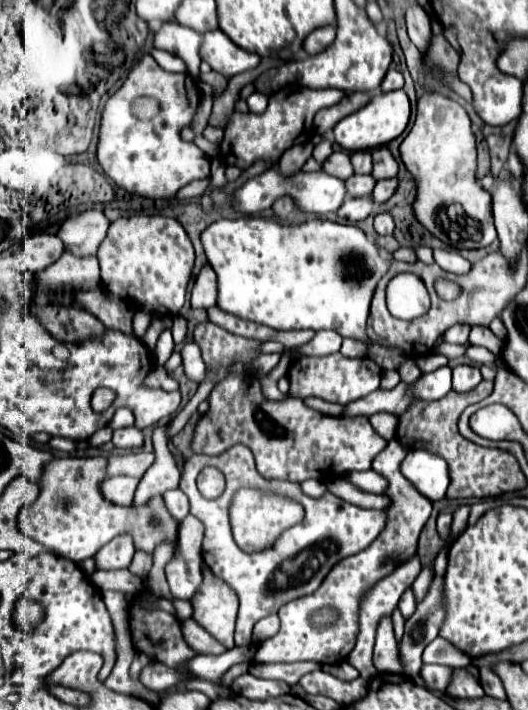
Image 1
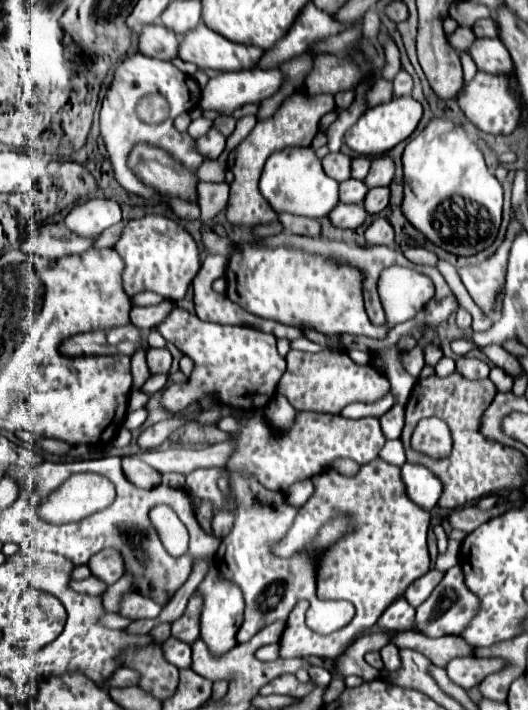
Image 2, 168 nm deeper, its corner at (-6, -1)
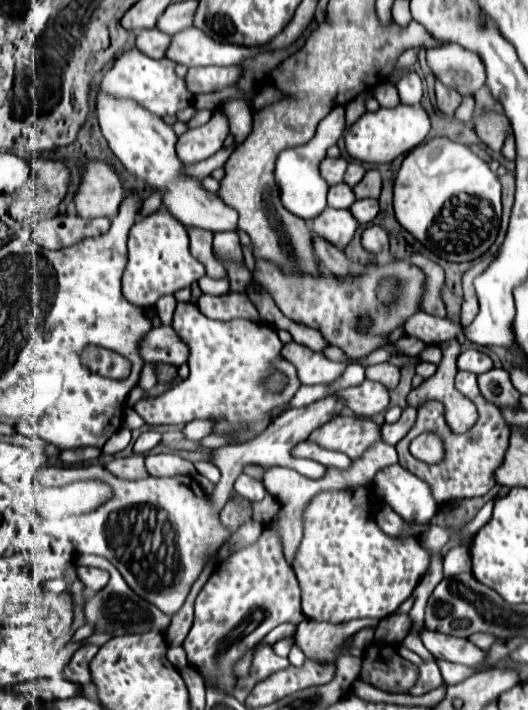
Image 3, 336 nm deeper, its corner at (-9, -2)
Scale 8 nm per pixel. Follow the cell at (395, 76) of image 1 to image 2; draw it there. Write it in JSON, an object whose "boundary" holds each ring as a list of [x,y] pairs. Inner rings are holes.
{"boundary":[[[400,70],[394,78],[394,96],[410,96],[412,92],[412,76],[406,70]]]}

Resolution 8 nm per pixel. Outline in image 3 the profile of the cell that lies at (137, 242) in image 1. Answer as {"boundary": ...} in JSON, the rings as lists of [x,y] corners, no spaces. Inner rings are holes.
{"boundary":[[[165,209],[139,219],[129,231],[127,247],[129,263],[123,273],[123,295],[137,307],[149,309],[161,295],[171,295],[179,289],[185,289],[205,275],[203,263],[199,263],[189,251],[185,227]]]}

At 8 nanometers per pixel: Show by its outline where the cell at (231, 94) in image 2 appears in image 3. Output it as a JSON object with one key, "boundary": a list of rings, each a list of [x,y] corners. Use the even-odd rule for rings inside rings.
{"boundary":[[[217,109],[209,119],[209,123],[197,129],[189,129],[179,137],[177,155],[187,165],[209,159],[223,147],[223,141],[227,135],[229,135],[227,113],[223,109]]]}

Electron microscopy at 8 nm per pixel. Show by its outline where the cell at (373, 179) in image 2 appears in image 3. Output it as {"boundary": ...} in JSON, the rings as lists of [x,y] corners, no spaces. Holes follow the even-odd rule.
{"boundary":[[[371,169],[365,173],[365,177],[353,187],[357,199],[365,197],[379,197],[381,195],[381,173],[377,169]]]}

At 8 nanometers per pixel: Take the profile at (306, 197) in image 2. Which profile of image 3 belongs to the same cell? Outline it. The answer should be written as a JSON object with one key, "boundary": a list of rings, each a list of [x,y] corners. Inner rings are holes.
{"boundary":[[[333,107],[333,111],[325,119],[321,119],[321,123],[317,125],[315,137],[309,143],[293,147],[293,149],[285,149],[285,151],[281,151],[277,155],[275,181],[277,181],[279,191],[281,191],[281,203],[283,203],[283,207],[287,211],[291,211],[293,215],[297,215],[297,217],[301,217],[305,221],[315,219],[327,207],[329,185],[321,177],[319,165],[327,157],[327,149],[331,145],[335,145],[339,141],[339,137],[343,135],[343,127],[345,127],[345,109],[343,107]]]}

